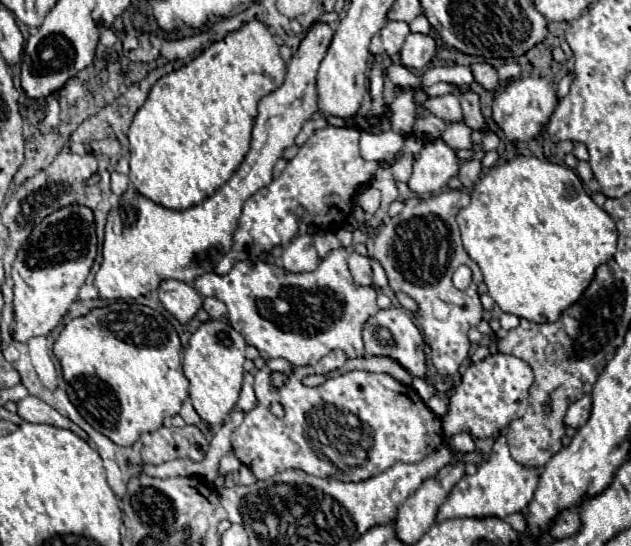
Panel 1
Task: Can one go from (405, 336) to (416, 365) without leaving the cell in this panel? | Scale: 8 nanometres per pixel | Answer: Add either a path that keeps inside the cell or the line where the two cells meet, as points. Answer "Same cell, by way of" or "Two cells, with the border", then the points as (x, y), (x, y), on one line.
Same cell, by way of (411, 363), (415, 368)

